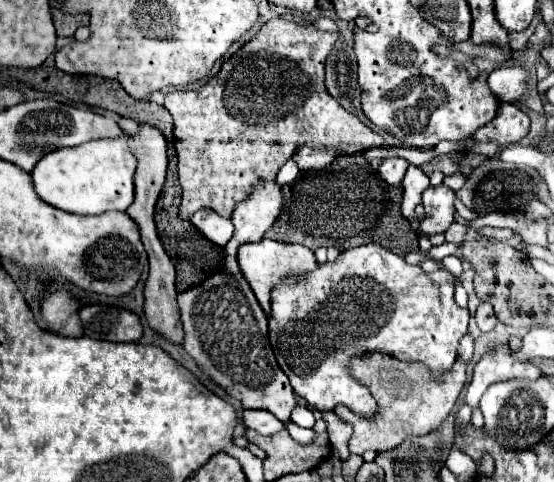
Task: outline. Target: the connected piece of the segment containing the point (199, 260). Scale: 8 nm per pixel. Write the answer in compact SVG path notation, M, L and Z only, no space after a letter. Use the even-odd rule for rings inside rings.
M170 146L170 150L168 150L168 176L166 176L164 190L162 190L158 204L156 204L154 220L156 220L158 236L160 236L166 252L168 252L168 256L176 264L176 272L178 272L176 288L178 288L178 292L184 292L188 288L194 288L196 284L202 284L202 280L210 278L210 274L222 272L222 268L224 268L224 248L212 244L190 222L178 218L180 192L182 192L182 188L180 188L180 182L178 182L178 176L176 176L176 150L174 150L174 146Z

